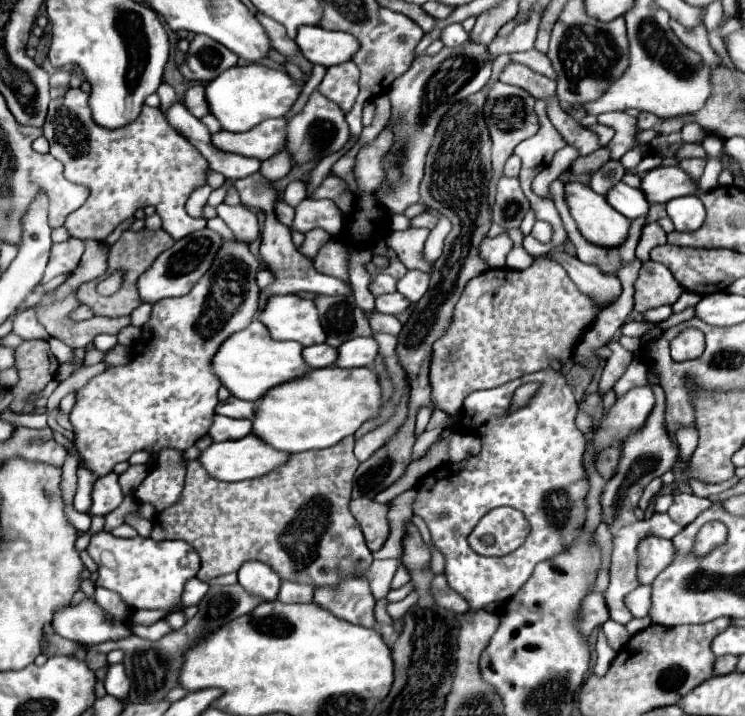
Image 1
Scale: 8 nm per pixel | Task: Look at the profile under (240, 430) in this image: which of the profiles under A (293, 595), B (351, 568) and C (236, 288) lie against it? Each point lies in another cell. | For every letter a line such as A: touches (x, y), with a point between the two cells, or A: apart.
A: apart
B: apart
C: touches (211, 424)

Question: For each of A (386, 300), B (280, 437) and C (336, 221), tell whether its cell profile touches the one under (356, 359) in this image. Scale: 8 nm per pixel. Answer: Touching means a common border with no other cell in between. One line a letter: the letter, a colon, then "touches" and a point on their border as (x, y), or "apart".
A: apart
B: touches (353, 367)
C: apart

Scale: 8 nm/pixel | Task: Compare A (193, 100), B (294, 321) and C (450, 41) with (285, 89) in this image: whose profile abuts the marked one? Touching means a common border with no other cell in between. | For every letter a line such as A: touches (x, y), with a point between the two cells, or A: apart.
A: touches (206, 99)
B: apart
C: apart

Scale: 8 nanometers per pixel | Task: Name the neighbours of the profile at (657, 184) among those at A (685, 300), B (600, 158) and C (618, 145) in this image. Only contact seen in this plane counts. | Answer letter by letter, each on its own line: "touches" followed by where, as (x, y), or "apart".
A: apart
B: apart
C: apart

